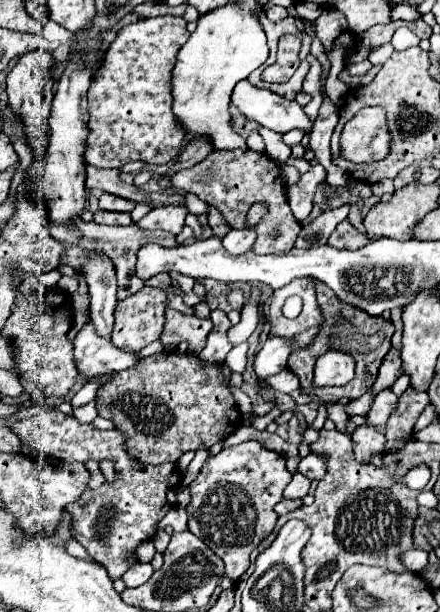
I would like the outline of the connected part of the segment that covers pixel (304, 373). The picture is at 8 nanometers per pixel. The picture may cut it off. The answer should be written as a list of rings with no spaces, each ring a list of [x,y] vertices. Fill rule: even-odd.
[[[314,279],[314,289],[316,289],[316,299],[318,299],[318,305],[322,309],[322,315],[324,315],[324,323],[320,325],[320,331],[318,335],[312,339],[310,345],[306,347],[298,347],[298,349],[292,349],[294,353],[290,355],[288,359],[288,369],[300,379],[300,385],[302,385],[302,391],[310,389],[310,381],[312,381],[312,373],[314,373],[314,365],[316,365],[316,359],[320,355],[324,355],[326,351],[330,349],[338,349],[338,351],[346,351],[350,355],[354,355],[356,361],[364,361],[364,363],[358,363],[360,365],[360,391],[356,391],[354,395],[342,395],[346,399],[358,399],[360,395],[364,395],[364,391],[368,387],[372,387],[372,383],[376,381],[376,375],[378,375],[378,367],[384,359],[384,355],[390,351],[390,339],[394,335],[394,323],[392,321],[386,321],[384,317],[370,317],[366,311],[358,309],[356,305],[346,305],[342,303],[334,291],[330,291],[322,281]]]

